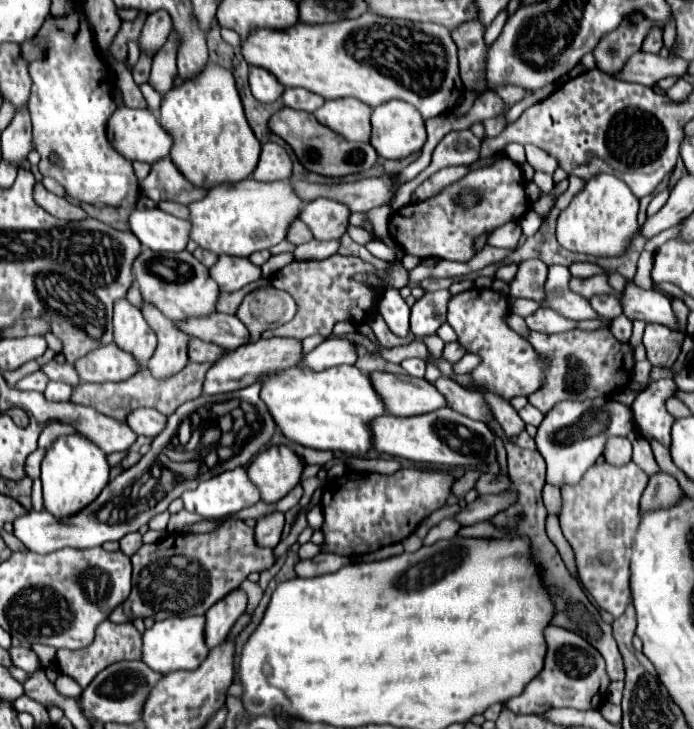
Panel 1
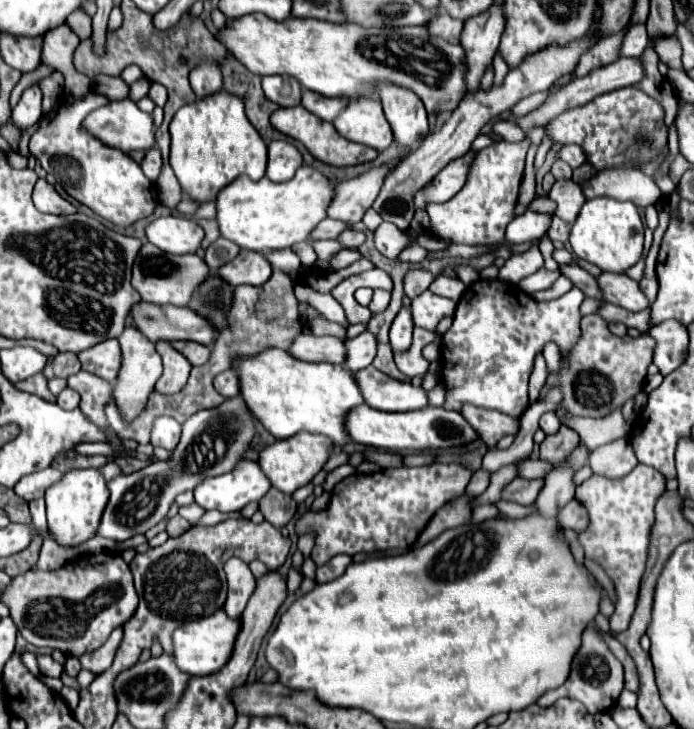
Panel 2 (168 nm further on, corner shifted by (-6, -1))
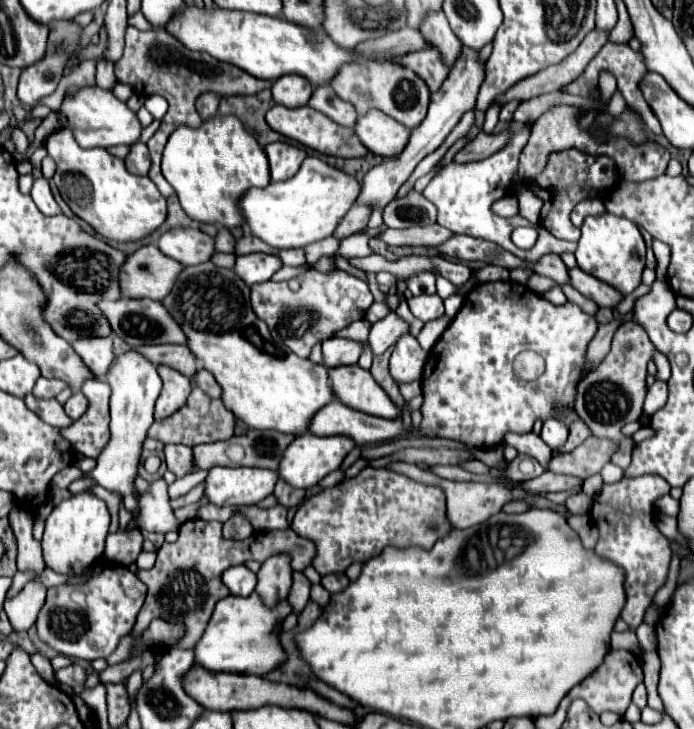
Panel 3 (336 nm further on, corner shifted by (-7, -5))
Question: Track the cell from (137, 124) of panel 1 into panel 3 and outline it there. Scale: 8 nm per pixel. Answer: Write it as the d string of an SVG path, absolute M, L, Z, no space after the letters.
M99 86L81 88L71 98L69 94L65 94L63 104L57 110L57 116L59 116L59 126L71 130L81 148L97 148L97 146L109 148L117 144L131 146L139 140L139 134L141 134L141 126L135 112L131 112L127 104L119 102L113 96L113 92L101 90Z

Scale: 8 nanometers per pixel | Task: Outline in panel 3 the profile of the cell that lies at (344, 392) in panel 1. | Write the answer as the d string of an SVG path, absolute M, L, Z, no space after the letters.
M213 262L185 266L175 280L171 292L163 298L163 306L181 326L187 348L199 360L199 364L209 370L217 384L221 386L221 400L227 410L231 410L239 420L255 430L279 430L285 434L303 434L307 432L311 416L335 400L331 386L327 384L327 368L303 360L285 346L275 346L267 330L267 324L259 320L249 302L249 286L227 268L219 268Z

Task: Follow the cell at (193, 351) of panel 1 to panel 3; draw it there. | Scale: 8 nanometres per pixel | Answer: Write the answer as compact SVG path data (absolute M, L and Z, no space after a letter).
M159 344L159 346L137 346L135 348L139 354L143 354L151 364L159 366L165 364L173 370L179 370L187 378L195 374L197 360L191 358L191 352L185 346L179 344Z

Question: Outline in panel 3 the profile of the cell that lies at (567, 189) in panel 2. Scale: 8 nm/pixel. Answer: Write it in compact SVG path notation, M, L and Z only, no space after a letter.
M583 200L571 212L571 222L575 226L581 226L587 216L599 216L599 214L605 214L605 206L601 200Z

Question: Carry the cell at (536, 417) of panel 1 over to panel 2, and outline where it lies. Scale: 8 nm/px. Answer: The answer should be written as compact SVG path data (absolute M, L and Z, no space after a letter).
M546 412L542 418L540 418L540 428L546 432L546 434L556 434L558 428L560 428L560 420L554 412Z

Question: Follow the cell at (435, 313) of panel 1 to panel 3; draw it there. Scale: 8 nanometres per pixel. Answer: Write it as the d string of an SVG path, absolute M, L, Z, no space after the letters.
M433 294L433 296L413 296L407 300L409 310L415 314L415 318L419 318L421 322L429 322L433 318L439 318L445 310L443 310L443 300Z

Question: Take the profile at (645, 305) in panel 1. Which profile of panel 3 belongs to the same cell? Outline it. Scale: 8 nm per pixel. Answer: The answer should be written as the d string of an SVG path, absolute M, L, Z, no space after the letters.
M571 268L569 270L569 284L575 290L579 290L583 296L591 298L597 306L613 308L623 300L623 296L615 288L611 288L609 284L603 284L601 280L593 278L591 274L583 272L581 268Z

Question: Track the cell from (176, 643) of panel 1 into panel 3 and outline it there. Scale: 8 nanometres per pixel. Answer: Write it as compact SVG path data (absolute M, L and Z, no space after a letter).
M253 592L247 598L231 594L219 600L211 616L211 622L207 624L207 630L195 644L195 664L213 672L233 672L233 674L253 674L253 676L269 674L287 660L287 654L281 648L279 634L275 632L275 628L291 612L293 608L287 600L279 600L279 604L269 608L263 604L257 592Z

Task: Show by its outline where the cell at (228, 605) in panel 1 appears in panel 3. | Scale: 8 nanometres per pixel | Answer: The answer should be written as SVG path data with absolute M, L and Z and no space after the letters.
M239 564L239 566L231 566L223 572L223 582L231 590L231 594L249 596L257 586L257 576L245 564Z

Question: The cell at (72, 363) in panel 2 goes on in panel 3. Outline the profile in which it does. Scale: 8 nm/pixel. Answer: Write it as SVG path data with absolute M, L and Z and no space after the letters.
M39 378L35 388L33 388L33 396L35 398L55 398L63 388L67 388L67 384L55 380L55 378Z

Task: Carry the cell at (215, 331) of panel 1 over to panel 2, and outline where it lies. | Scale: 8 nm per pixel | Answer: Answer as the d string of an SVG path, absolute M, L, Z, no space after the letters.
M138 302L136 306L132 306L130 312L132 312L132 318L134 318L134 324L142 330L142 334L146 334L154 342L166 338L166 340L192 340L192 342L198 342L198 344L204 344L204 346L212 346L216 342L216 336L218 336L216 326L190 308L154 306L154 304L148 304L148 302Z

